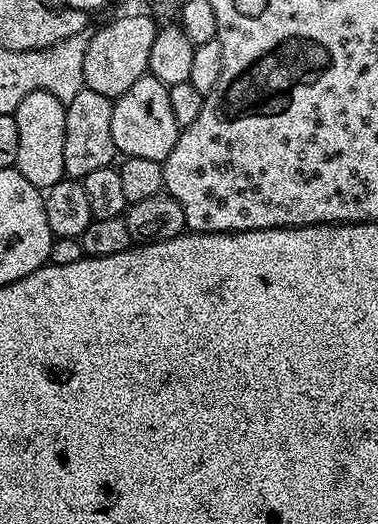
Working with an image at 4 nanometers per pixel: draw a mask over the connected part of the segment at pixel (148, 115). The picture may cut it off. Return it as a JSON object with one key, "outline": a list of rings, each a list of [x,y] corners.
{"outline":[[[148,72],[136,80],[128,92],[113,99],[113,103],[112,140],[115,151],[127,158],[140,156],[143,160],[165,162],[180,133],[176,116],[172,116],[172,103],[168,101],[168,87]]]}

